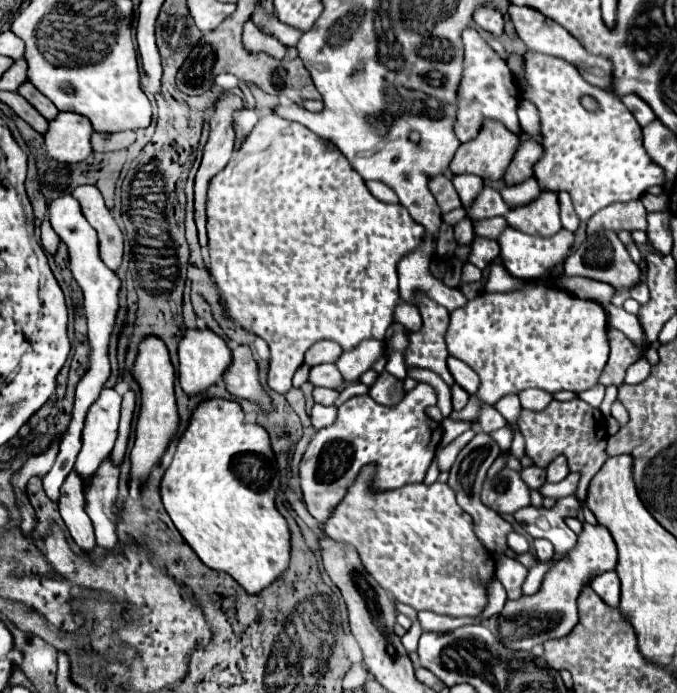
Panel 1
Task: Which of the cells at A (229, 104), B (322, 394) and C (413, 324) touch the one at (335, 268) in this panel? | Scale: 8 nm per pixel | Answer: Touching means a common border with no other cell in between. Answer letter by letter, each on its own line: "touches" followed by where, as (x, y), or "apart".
A: touches (207, 199)
B: apart
C: touches (394, 311)

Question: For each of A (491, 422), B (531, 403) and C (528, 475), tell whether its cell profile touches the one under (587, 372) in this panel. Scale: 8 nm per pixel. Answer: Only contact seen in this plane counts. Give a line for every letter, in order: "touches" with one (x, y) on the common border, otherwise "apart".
A: touches (480, 412)
B: touches (537, 388)
C: apart

